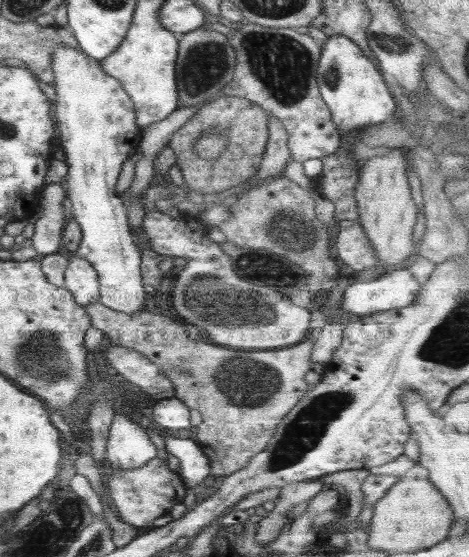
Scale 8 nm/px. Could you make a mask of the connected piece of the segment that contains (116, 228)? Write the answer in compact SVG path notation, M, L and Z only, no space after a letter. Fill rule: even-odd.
M57 45L53 51L51 68L55 76L54 88L57 96L53 104L53 118L61 149L65 152L65 163L68 166L63 183L66 198L69 198L73 204L74 221L79 224L82 232L82 242L75 254L89 262L96 271L100 304L124 314L144 312L146 292L142 282L142 257L139 248L133 242L134 234L127 220L125 200L121 199L115 188L127 156L133 150L139 149L141 132L135 119L135 105L131 102L127 91L123 90L121 83L101 69L100 61L89 58L89 55L81 49L75 49L69 45Z

